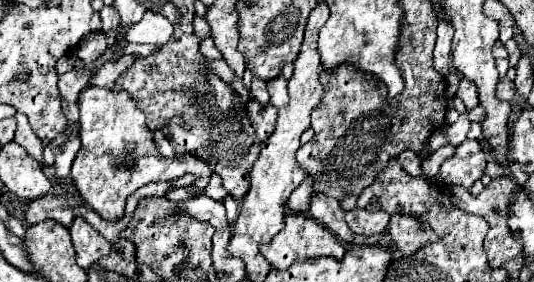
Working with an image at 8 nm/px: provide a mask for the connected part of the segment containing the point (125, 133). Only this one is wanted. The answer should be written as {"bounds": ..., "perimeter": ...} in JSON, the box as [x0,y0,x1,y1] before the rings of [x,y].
{"bounds":[72,86,212,222],"perimeter":[[[88,86],[78,96],[80,106],[80,138],[82,148],[72,164],[72,180],[82,200],[104,220],[116,222],[124,216],[124,206],[130,194],[150,182],[174,180],[184,174],[212,176],[206,162],[192,154],[164,158],[156,152],[152,132],[144,122],[144,114],[136,110],[136,102],[128,92],[112,92],[108,88]]]}

